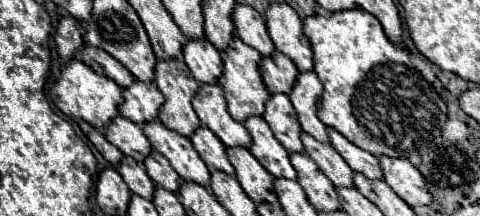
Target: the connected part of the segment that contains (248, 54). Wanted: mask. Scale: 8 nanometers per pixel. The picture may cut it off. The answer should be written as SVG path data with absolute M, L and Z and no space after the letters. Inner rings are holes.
M234 37L230 47L224 51L222 57L224 57L224 73L222 73L218 83L224 87L224 95L226 95L226 101L228 101L228 111L234 117L234 121L244 123L252 115L262 115L266 97L270 97L270 93L268 93L268 89L262 81L260 69L258 69L260 61L262 61L262 55L256 49L250 49L240 37Z

